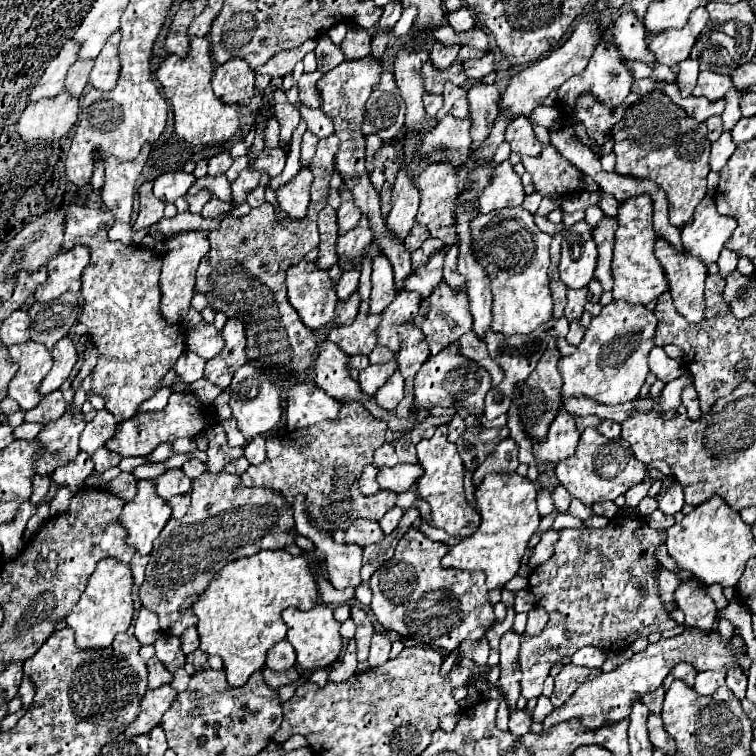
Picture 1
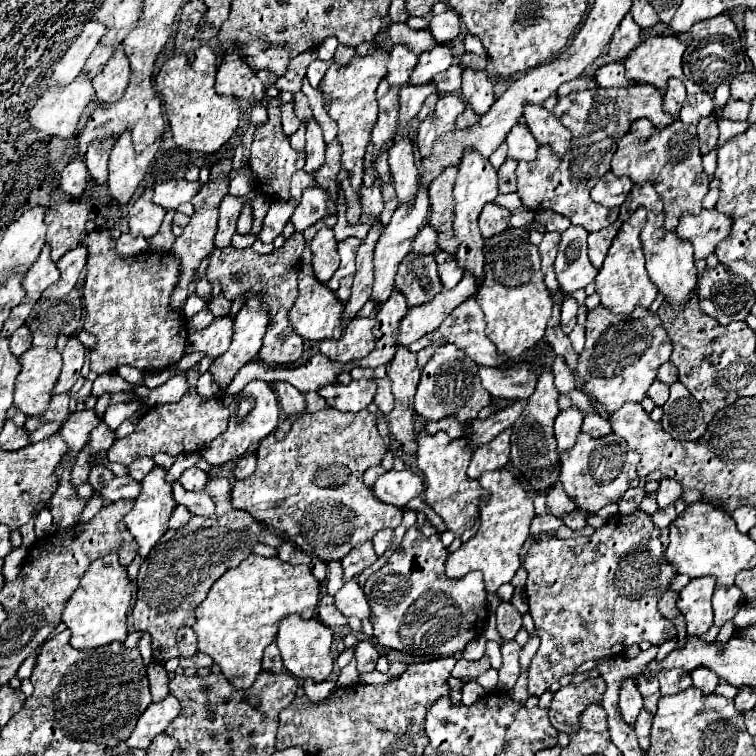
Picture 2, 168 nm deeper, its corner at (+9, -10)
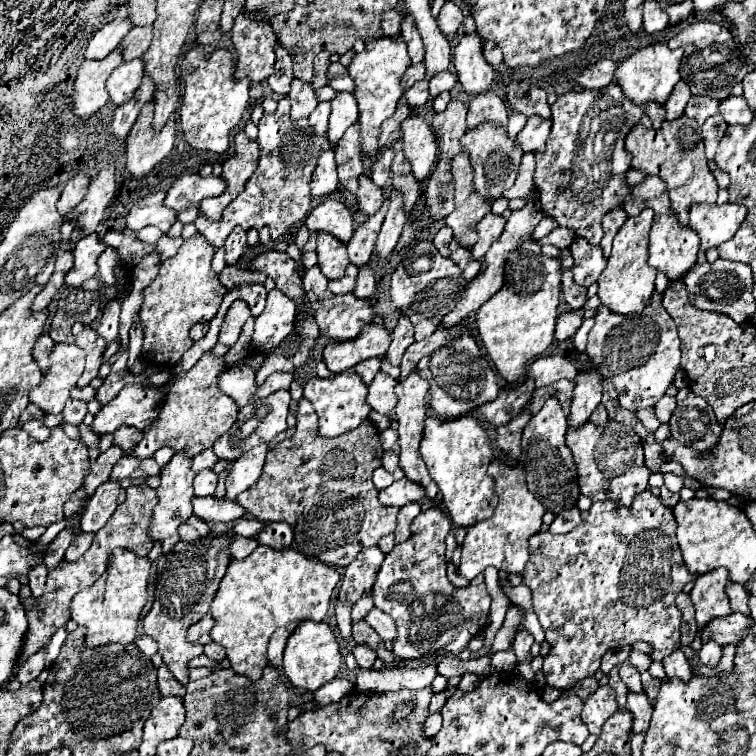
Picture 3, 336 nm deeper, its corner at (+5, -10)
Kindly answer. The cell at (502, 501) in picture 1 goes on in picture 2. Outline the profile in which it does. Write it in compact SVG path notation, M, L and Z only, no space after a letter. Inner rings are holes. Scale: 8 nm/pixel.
M496 470L496 472L484 472L484 476L478 478L484 492L490 494L488 500L480 502L480 526L478 532L462 544L456 552L452 552L446 560L446 576L448 578L462 578L464 574L472 570L480 570L484 574L486 592L496 592L502 584L510 582L516 574L520 560L518 552L524 544L524 540L530 534L530 522L534 518L534 506L528 498L524 486L508 472L508 470Z

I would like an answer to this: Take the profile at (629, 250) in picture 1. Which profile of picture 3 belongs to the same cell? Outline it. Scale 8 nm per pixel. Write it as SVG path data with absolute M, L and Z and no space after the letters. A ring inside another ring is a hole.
M650 208L642 210L638 216L630 216L614 238L612 254L598 280L598 298L614 314L640 314L650 304L656 280L656 270L648 266L648 232L652 226L652 216L654 212Z

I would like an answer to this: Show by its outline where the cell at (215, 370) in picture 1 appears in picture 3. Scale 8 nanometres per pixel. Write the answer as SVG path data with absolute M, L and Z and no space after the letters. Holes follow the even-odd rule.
M276 288L268 292L266 308L256 318L256 330L252 346L254 350L274 348L278 346L288 334L294 332L294 320L296 320L296 302L288 298L284 292L278 292Z

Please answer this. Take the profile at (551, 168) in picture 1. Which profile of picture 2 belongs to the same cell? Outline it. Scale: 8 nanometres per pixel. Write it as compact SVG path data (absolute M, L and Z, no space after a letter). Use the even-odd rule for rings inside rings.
M634 84L628 88L592 88L584 92L572 92L570 96L558 98L558 104L554 108L554 116L572 132L572 144L562 160L558 160L548 146L538 148L538 156L534 162L518 164L516 168L516 184L518 184L518 196L522 198L522 204L530 210L552 210L558 214L564 214L572 220L572 224L586 228L588 232L596 232L600 228L610 226L618 218L618 208L606 208L602 204L596 204L590 200L590 190L594 188L596 180L604 176L604 172L610 170L610 160L616 152L616 142L628 132L630 124L638 118L648 118L656 128L664 128L678 120L678 116L672 116L662 110L662 94L652 88L650 84Z

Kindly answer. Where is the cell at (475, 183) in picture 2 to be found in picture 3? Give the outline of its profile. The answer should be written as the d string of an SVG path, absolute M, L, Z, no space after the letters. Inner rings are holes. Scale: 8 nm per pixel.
M484 122L484 124L468 130L462 136L462 146L470 152L476 190L482 196L490 196L492 200L500 198L500 194L514 184L514 180L518 176L520 160L524 156L524 150L516 144L514 138L508 136L508 132L504 128L500 128L498 124L492 124L492 122Z

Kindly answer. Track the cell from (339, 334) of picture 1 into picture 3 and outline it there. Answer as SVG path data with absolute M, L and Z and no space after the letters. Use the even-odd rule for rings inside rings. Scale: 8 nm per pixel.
M372 324L366 326L360 338L356 340L348 340L348 342L332 340L324 348L324 362L330 372L340 374L372 356L382 358L384 352L388 350L388 344L390 344L390 332L380 324Z

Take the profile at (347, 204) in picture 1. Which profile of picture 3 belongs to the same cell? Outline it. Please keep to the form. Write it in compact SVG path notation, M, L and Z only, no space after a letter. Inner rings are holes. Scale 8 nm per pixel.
M362 174L360 176L360 186L358 186L358 208L366 214L366 216L372 216L378 212L378 208L382 206L384 202L384 190L380 186L376 186L372 182L370 176Z

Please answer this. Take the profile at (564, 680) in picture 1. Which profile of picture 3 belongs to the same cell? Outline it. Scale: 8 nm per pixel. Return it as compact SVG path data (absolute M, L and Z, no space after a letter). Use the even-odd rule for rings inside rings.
M600 686L586 702L582 710L582 722L588 726L590 734L600 734L602 724L618 710L614 688Z

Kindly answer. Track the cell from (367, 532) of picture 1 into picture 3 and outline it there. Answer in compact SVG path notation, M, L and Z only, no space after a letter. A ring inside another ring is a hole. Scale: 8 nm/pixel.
M368 546L360 550L344 572L340 594L338 594L340 600L352 606L358 602L358 598L370 594L382 562L384 562L384 554L378 546Z

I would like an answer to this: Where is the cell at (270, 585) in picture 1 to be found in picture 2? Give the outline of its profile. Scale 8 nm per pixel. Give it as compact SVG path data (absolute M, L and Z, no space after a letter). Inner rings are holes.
M248 556L236 568L226 570L196 608L198 652L214 658L232 688L246 690L262 670L262 652L274 642L278 620L290 614L298 614L304 620L314 618L320 600L318 588L320 584L306 564L292 566L280 558Z

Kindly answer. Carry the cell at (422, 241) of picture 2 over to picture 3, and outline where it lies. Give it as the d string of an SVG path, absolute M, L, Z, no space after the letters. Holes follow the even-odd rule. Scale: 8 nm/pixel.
M446 226L446 228L440 228L438 234L434 236L434 246L438 248L438 252L442 256L450 256L450 242L452 242L452 230Z

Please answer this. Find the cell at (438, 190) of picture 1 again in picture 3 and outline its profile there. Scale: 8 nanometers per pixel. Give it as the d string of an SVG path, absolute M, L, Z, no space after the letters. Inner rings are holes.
M462 152L452 160L452 174L456 182L456 210L446 218L446 226L454 230L454 238L462 246L472 248L478 240L476 224L492 210L492 200L480 196L472 184L468 152Z

